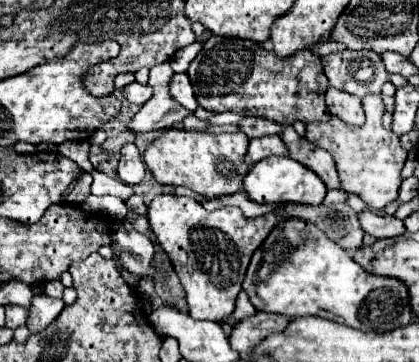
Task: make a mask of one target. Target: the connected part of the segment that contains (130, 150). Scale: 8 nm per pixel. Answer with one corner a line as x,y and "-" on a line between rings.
124,144
122,146
122,156
118,164
118,176
124,184
138,184
144,178
146,166
140,160
140,152
136,144

